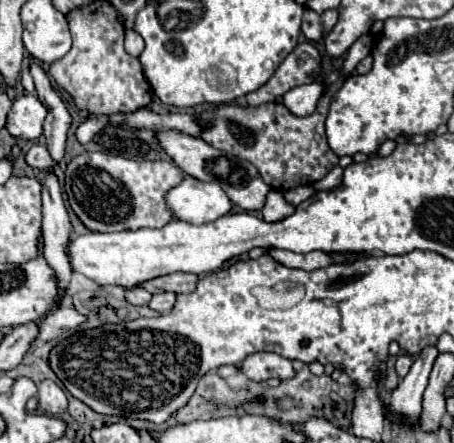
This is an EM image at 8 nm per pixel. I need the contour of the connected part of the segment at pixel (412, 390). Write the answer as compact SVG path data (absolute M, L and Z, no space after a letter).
M436 345L424 347L420 355L414 359L410 373L404 377L404 383L400 383L392 393L390 407L394 407L398 415L404 415L402 419L418 419L418 415L422 413L422 395L428 385L428 377L436 357L438 357Z

